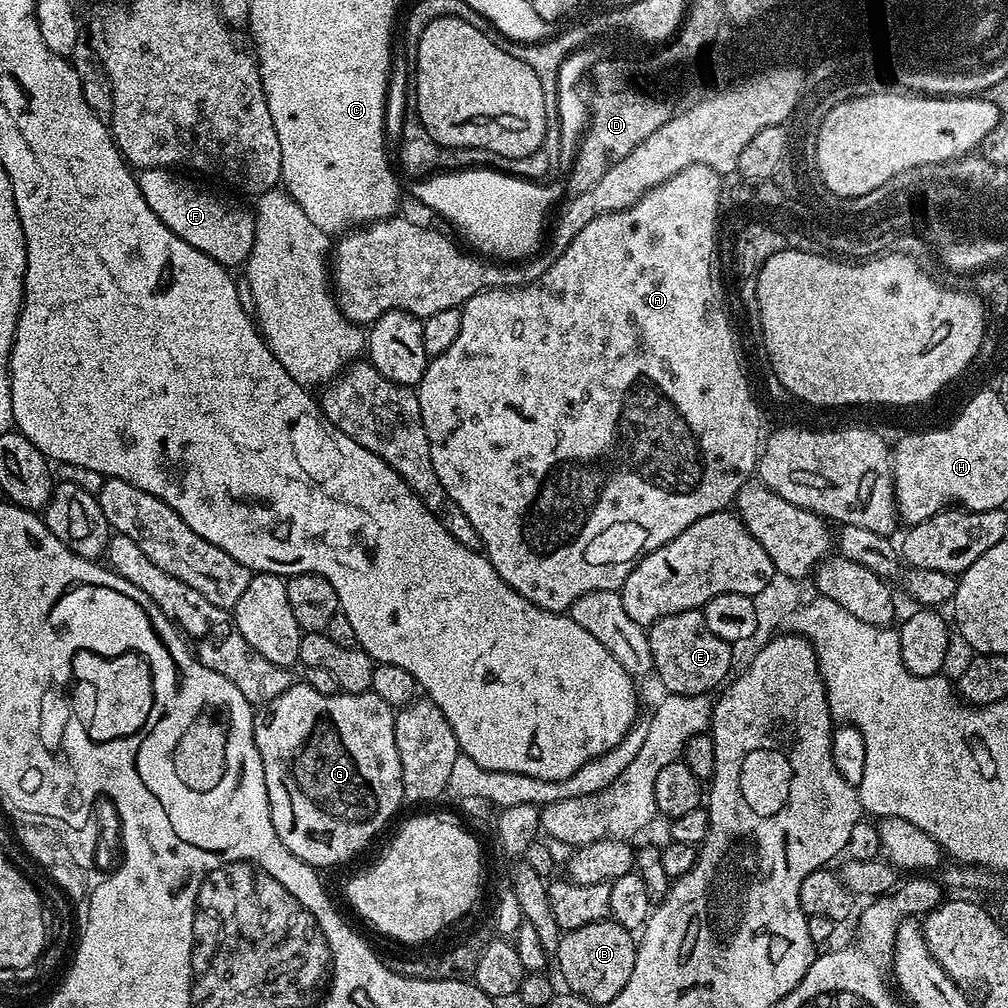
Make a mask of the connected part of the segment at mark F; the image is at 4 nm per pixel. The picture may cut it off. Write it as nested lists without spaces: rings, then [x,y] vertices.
[[[145,168],[139,173],[146,206],[150,206],[150,210],[154,210],[160,221],[171,232],[178,234],[182,242],[190,242],[194,250],[202,250],[202,254],[214,258],[214,262],[223,264],[229,270],[235,269],[235,264],[243,265],[254,246],[255,215],[249,209],[247,212],[244,208],[235,208],[219,200],[212,192],[203,192],[198,185],[176,174],[167,168]]]

